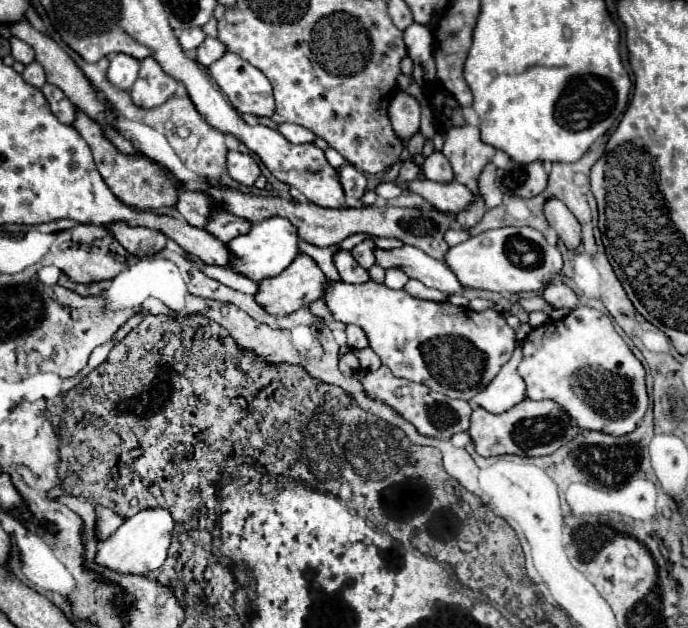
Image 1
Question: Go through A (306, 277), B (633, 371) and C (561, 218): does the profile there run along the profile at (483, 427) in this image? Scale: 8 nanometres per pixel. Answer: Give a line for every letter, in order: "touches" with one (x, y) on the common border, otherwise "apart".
A: apart
B: touches (559, 405)
C: apart

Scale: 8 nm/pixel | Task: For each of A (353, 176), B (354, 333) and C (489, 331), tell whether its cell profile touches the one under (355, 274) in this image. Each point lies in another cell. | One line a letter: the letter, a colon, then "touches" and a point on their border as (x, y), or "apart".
A: apart
B: apart
C: touches (354, 283)

